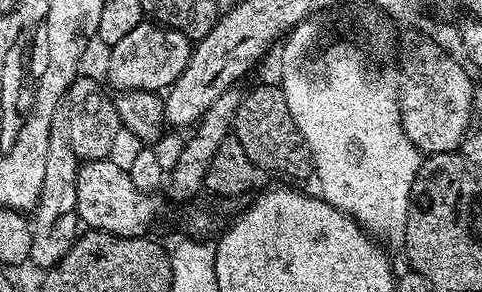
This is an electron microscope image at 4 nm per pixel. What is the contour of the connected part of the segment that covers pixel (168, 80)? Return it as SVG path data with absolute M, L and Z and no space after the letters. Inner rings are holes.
M143 20L120 44L109 47L110 67L106 74L121 92L162 92L184 72L190 59L191 39L179 30L169 29L150 20ZM159 90L159 91L158 91Z

